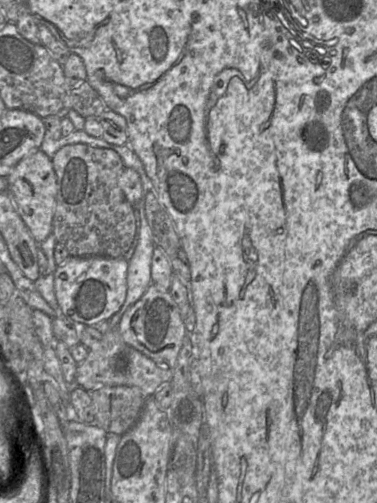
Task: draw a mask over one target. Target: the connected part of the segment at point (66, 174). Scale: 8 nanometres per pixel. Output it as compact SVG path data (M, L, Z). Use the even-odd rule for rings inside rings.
M76 143L61 147L51 159L58 182L56 208L53 216L53 229L51 234L56 237L58 243L61 243L65 246L70 256L72 257L123 258L123 256L130 250L130 247L132 246L132 243L137 234L137 217L134 206L127 201L121 188L118 185L118 178L125 167L121 157L111 149L93 147L83 143Z

